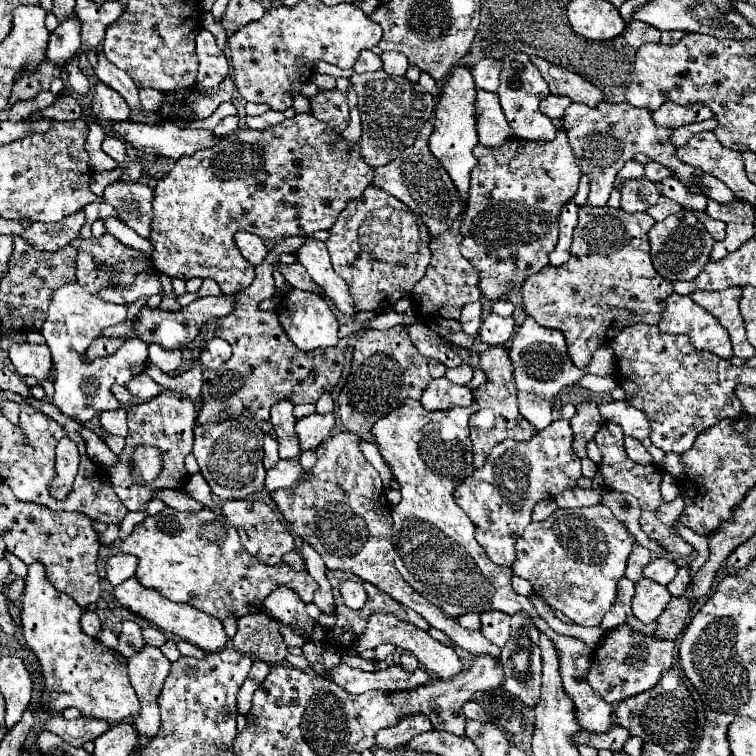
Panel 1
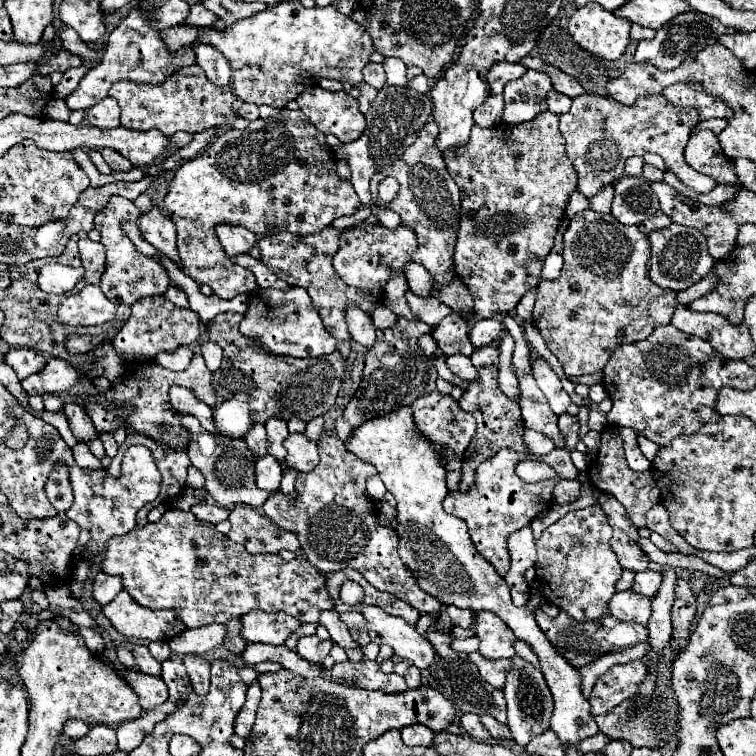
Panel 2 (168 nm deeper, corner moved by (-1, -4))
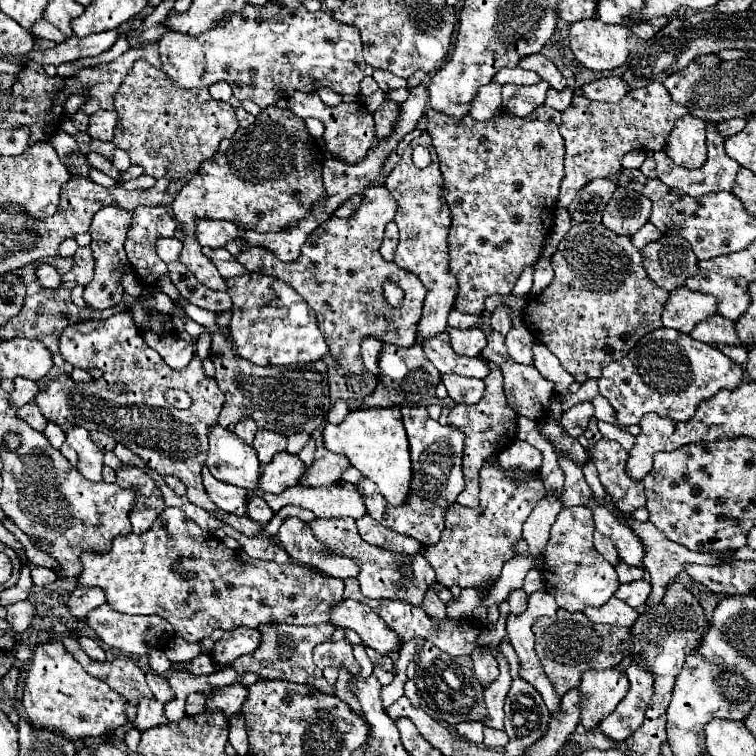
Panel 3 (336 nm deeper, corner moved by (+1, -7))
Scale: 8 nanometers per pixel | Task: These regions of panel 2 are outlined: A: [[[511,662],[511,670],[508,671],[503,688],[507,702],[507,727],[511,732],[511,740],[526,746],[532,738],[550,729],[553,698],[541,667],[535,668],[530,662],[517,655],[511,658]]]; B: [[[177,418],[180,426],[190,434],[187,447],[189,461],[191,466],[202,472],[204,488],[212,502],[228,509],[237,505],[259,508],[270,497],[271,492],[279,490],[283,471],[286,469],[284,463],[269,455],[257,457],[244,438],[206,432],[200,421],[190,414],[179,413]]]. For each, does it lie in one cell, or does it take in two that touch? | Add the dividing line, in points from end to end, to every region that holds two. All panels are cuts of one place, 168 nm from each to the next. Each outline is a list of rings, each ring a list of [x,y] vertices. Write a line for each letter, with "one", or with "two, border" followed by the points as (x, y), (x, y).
A: one
B: two, border (257, 457), (254, 462), (255, 483), (270, 493)

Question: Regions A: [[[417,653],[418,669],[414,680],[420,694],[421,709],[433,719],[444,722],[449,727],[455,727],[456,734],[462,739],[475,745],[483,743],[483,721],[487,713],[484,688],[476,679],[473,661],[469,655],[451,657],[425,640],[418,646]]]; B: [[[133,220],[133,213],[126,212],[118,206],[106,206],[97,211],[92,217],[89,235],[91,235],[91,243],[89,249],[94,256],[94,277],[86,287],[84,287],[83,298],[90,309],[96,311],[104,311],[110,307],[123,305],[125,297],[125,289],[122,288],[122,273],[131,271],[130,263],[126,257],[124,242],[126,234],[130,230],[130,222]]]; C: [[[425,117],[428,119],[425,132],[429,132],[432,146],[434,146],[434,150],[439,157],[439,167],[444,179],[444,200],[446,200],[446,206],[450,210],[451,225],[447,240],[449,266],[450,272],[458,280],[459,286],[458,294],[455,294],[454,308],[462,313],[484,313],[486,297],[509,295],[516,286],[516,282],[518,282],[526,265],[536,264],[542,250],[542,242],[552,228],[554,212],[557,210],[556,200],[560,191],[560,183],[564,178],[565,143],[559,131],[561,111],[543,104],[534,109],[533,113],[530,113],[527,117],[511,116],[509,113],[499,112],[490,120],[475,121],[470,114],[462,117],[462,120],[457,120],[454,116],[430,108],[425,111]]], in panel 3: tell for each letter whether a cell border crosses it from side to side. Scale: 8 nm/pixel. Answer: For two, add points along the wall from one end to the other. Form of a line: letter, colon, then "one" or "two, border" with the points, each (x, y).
A: two, border (482, 722), (477, 720), (465, 721), (454, 726)
B: one
C: one

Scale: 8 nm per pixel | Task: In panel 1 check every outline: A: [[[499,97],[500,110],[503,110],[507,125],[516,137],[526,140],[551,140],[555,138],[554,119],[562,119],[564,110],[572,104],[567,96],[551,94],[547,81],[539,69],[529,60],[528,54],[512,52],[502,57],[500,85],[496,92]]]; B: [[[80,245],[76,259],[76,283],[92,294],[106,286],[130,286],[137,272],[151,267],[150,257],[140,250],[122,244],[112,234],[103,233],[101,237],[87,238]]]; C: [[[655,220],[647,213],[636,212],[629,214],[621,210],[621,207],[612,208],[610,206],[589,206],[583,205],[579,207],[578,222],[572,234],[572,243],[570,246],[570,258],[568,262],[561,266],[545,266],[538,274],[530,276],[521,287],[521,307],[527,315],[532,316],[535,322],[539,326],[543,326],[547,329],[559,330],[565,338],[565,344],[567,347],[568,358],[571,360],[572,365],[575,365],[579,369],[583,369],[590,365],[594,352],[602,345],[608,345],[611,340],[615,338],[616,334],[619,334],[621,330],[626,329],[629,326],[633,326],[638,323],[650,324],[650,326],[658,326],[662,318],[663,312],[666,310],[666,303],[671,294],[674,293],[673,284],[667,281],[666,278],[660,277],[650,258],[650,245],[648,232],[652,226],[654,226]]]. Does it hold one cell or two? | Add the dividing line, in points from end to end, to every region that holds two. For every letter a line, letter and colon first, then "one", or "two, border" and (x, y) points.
A: two, border (551, 94), (547, 95), (538, 105), (551, 120)
B: one
C: one

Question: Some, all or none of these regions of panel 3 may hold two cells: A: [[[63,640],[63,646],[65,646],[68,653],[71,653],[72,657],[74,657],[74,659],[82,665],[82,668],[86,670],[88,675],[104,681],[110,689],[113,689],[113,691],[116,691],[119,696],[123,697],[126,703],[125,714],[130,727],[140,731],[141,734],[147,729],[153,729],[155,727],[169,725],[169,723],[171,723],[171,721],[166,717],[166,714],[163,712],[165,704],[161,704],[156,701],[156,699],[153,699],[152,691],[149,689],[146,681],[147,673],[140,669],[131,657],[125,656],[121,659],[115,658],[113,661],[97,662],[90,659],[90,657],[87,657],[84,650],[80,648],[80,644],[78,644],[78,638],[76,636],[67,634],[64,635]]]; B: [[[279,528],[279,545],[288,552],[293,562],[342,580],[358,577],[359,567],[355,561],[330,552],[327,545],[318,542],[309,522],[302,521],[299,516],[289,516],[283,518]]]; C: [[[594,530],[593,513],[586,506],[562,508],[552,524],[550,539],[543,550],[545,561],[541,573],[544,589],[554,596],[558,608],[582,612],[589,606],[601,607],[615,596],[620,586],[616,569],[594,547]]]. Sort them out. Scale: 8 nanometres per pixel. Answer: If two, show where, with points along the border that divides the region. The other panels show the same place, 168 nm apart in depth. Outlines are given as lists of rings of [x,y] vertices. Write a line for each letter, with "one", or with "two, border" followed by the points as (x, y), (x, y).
A: two, border (152, 698), (143, 697), (137, 703), (134, 718), (130, 725)
B: one
C: one

